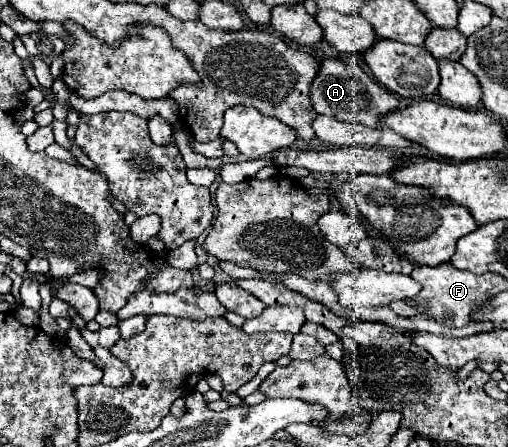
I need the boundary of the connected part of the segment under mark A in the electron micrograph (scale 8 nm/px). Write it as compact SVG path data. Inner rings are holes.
M325 59L319 63L319 71L309 87L309 93L311 93L313 109L317 113L335 117L339 121L361 123L367 127L377 127L381 115L401 107L397 97L389 89L381 87L373 77L369 77L359 65L355 63L347 65L339 59Z

